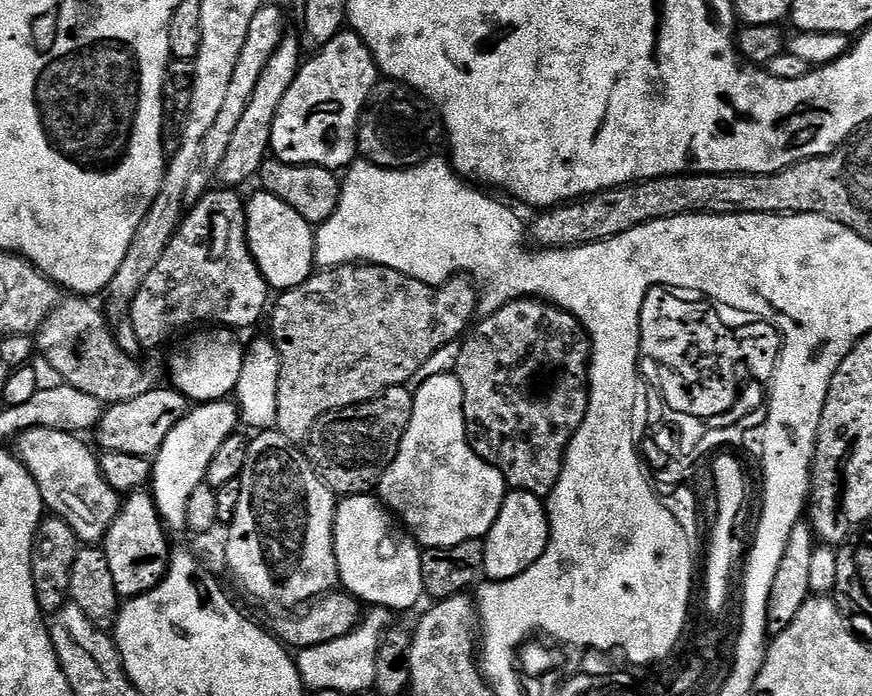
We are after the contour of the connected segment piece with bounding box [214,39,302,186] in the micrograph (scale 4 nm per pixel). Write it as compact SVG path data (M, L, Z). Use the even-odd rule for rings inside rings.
M285 39L283 43L266 62L258 82L254 86L252 97L246 106L246 114L239 119L238 126L234 126L234 134L230 134L230 144L226 149L226 156L222 158L220 169L215 172L215 179L220 179L224 186L240 186L248 179L255 177L263 166L270 152L270 130L272 119L290 86L294 82L296 73L302 63L301 57L296 57L298 44L295 39Z

